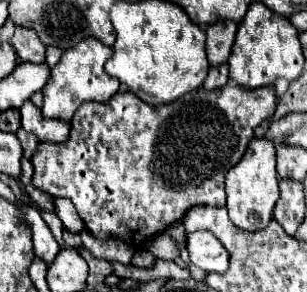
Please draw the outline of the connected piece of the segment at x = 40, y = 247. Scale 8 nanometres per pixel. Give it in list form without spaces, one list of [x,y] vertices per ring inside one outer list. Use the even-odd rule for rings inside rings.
[[[22,205],[20,209],[22,209],[24,219],[32,225],[32,231],[34,231],[34,255],[38,259],[42,259],[50,267],[52,261],[54,261],[54,257],[56,257],[56,253],[60,251],[56,239],[50,233],[50,227],[44,223],[42,215],[34,207]]]

